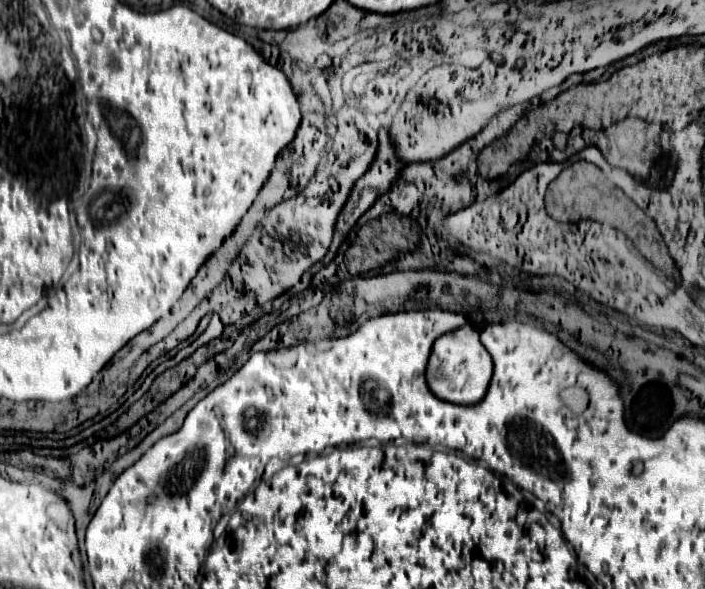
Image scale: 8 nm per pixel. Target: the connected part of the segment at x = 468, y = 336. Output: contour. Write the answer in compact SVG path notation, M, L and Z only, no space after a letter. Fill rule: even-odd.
M465 324L459 330L445 334L433 344L433 352L427 364L427 384L437 398L461 406L481 402L483 394L487 394L491 374L491 354L487 354L485 346L479 340L479 330L473 324Z

